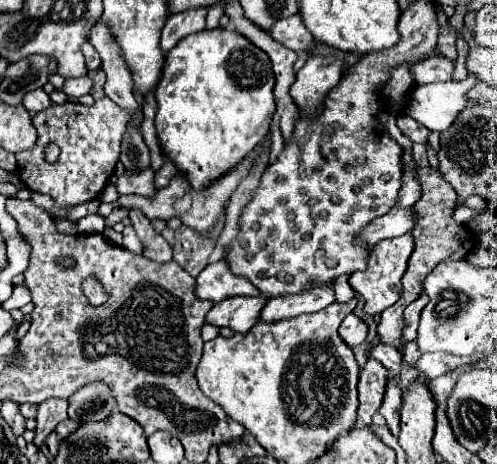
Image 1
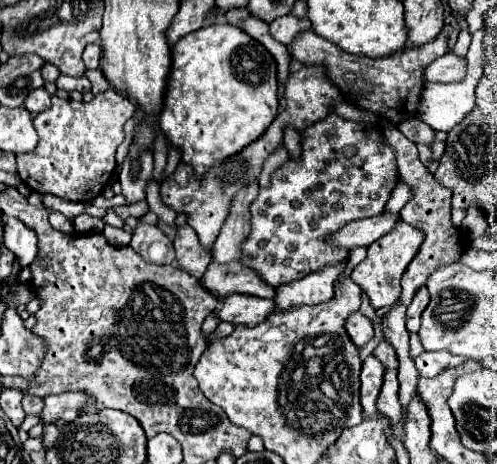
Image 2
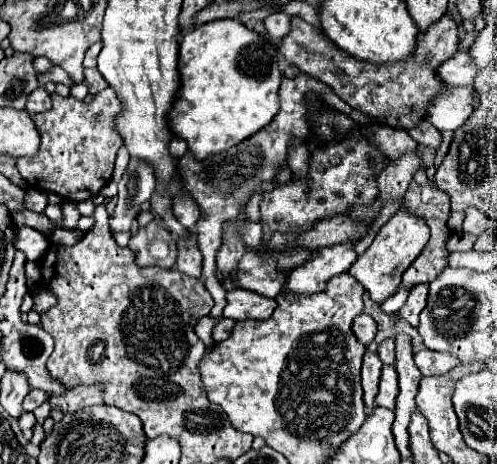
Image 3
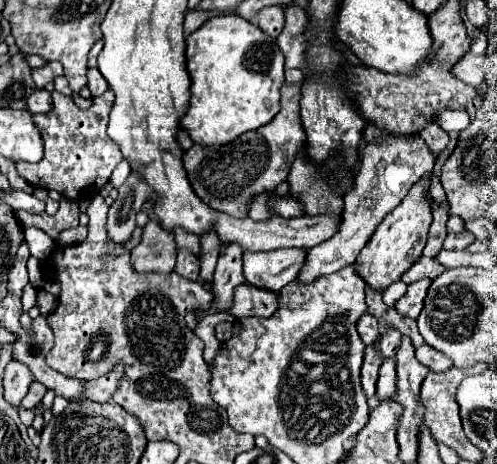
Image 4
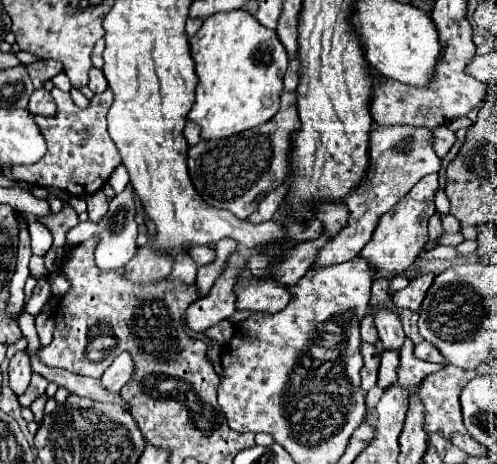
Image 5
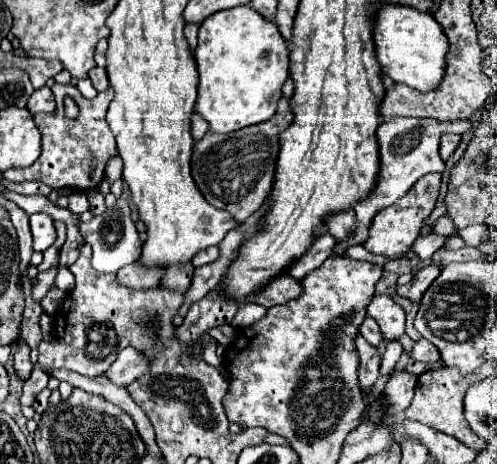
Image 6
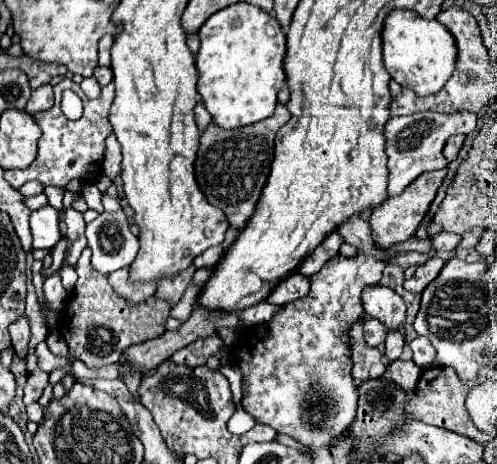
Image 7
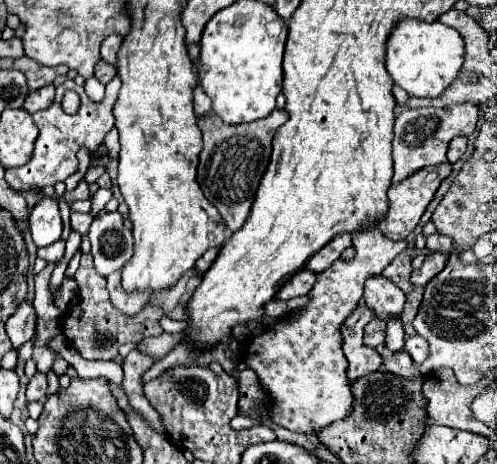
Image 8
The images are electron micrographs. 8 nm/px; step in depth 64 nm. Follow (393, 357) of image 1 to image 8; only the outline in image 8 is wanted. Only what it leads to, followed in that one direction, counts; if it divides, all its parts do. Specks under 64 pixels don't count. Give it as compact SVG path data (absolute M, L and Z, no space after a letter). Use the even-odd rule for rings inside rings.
M370 276L364 286L364 300L376 316L398 316L406 302L404 292L386 276Z

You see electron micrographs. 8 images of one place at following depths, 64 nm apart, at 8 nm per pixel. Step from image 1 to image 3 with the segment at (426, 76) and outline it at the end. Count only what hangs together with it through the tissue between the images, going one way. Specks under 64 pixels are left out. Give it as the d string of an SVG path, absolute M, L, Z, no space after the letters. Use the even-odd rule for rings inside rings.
M462 50L452 60L446 60L444 64L440 64L440 78L452 86L474 88L474 80L478 76L478 72L480 70L474 64L472 56Z

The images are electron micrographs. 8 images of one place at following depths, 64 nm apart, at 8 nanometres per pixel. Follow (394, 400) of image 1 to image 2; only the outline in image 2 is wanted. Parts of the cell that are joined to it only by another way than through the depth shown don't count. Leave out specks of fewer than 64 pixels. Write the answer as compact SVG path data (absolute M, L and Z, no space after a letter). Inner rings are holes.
M386 370L384 374L384 384L378 396L378 412L380 414L388 414L388 418L392 420L392 424L396 424L396 420L400 420L400 402L398 402L398 378L396 378L396 370Z

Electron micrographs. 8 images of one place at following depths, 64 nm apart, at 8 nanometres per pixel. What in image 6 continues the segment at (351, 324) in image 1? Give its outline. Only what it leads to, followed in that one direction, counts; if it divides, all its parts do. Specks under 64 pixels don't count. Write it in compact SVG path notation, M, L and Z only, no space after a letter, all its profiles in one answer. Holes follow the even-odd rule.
M370 316L362 322L360 332L362 332L362 336L364 336L372 346L378 346L378 344L384 340L384 336L382 336L382 332L380 332L380 326L378 326L376 320L372 320Z

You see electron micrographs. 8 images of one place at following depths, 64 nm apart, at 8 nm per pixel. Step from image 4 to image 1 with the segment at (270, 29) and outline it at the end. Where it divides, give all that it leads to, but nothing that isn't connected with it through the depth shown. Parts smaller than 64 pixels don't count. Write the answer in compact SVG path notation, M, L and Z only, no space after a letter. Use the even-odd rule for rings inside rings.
M298 14L276 22L274 28L270 30L270 36L294 52L308 50L314 44L312 34L308 32L308 28L304 26L304 22Z

